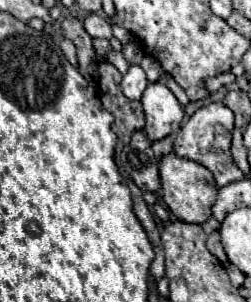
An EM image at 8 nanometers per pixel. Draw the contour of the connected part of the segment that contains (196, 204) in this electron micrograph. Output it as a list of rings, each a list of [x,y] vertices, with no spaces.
[[[169,153],[161,159],[159,173],[161,173],[163,201],[177,219],[181,219],[183,223],[205,223],[211,217],[211,207],[215,205],[219,189],[215,185],[213,173],[209,169],[205,169],[203,165],[199,165],[195,161],[181,159],[175,153]]]

